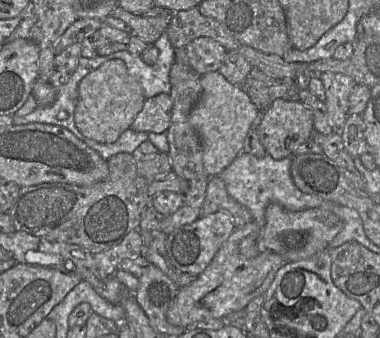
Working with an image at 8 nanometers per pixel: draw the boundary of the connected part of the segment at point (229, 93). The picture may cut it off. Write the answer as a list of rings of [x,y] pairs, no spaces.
[[[217,71],[201,76],[202,92],[189,114],[203,150],[203,165],[208,176],[219,175],[243,152],[244,140],[259,110],[240,85],[231,84]]]

